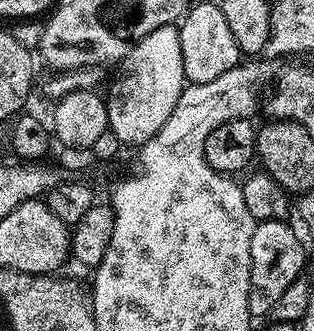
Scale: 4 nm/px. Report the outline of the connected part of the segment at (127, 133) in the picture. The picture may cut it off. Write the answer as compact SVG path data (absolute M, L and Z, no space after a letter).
M166 24L151 31L119 62L118 68L106 99L108 129L117 137L120 145L140 148L161 130L185 87L187 79L178 27Z

